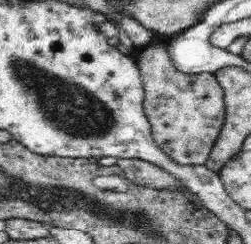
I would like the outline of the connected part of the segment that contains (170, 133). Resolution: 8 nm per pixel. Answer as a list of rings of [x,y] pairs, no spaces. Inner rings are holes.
[[[157,41],[143,47],[137,62],[145,90],[143,107],[155,143],[177,164],[205,166],[226,115],[224,91],[215,74],[186,74],[177,70],[169,58],[167,45]]]

